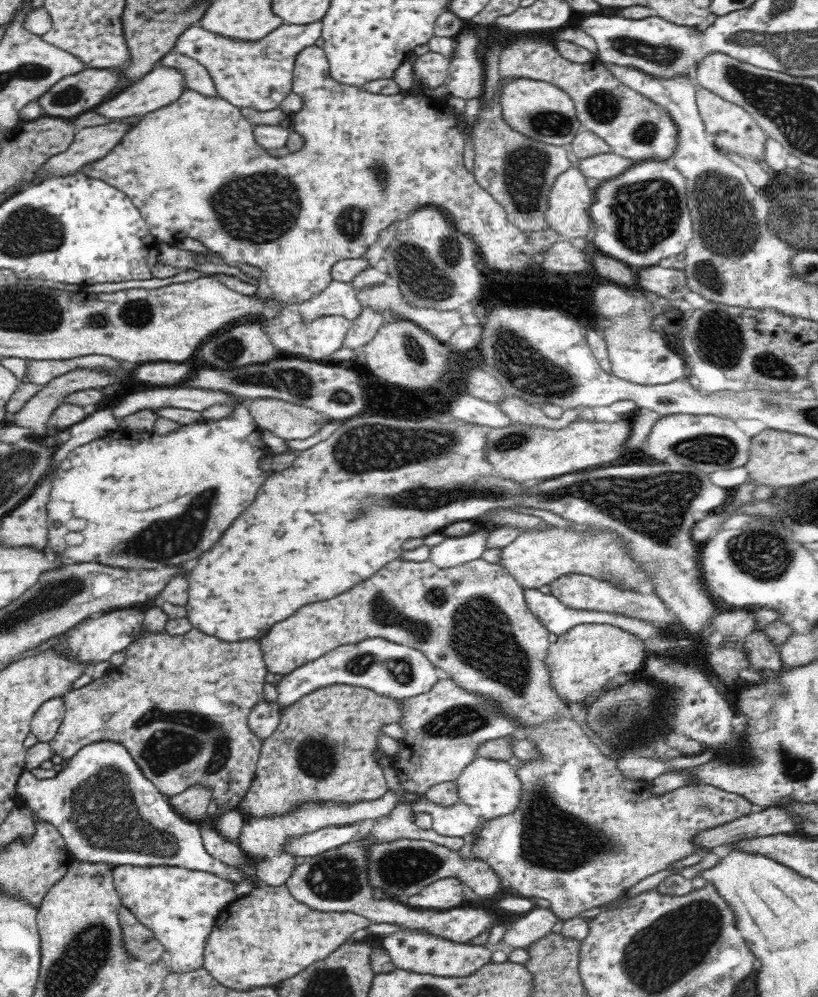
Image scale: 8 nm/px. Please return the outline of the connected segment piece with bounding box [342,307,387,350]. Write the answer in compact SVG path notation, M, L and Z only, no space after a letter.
M363 307L361 315L348 329L342 347L349 350L362 350L376 336L386 318L380 311Z

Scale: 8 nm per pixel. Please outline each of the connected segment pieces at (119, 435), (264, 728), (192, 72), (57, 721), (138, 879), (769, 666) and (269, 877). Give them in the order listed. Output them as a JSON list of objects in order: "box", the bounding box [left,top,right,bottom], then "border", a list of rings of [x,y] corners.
[{"box":[47,403,269,569],"border":[[[236,403],[233,405],[234,412],[231,417],[222,419],[222,420],[210,420],[205,419],[200,423],[194,423],[191,425],[184,425],[180,427],[177,431],[171,432],[170,434],[160,436],[154,432],[148,431],[136,431],[133,429],[121,428],[119,430],[113,431],[112,433],[106,435],[102,438],[97,438],[96,440],[88,442],[88,444],[84,444],[82,446],[78,446],[78,448],[72,449],[68,456],[60,463],[60,468],[57,468],[57,471],[54,472],[55,477],[52,480],[52,487],[49,495],[49,500],[47,504],[47,516],[48,516],[48,525],[47,530],[49,535],[49,546],[56,551],[56,553],[60,553],[62,557],[65,559],[70,558],[76,563],[99,563],[107,566],[118,567],[122,569],[154,569],[162,566],[173,566],[180,565],[186,561],[193,560],[195,558],[200,558],[202,554],[206,553],[213,549],[215,544],[218,542],[219,538],[226,533],[226,530],[229,530],[230,526],[244,513],[246,507],[252,503],[258,494],[258,490],[264,486],[264,481],[269,477],[268,473],[265,470],[260,469],[260,458],[262,456],[269,454],[268,448],[261,437],[261,428],[256,424],[256,421],[252,418],[250,411],[244,407],[244,405],[240,403]]]},{"box":[248,696,281,742],"border":[[[262,696],[260,702],[253,706],[248,716],[248,726],[252,733],[264,742],[278,728],[281,708],[277,701],[269,701]]]},{"box":[160,49,220,98],"border":[[[173,49],[160,62],[182,71],[186,75],[188,89],[193,89],[208,98],[220,97],[218,91],[216,91],[216,85],[212,81],[212,76],[196,59],[183,56]]]},{"box":[31,697,66,743],"border":[[[62,697],[48,699],[34,713],[31,732],[40,742],[49,743],[64,720],[66,707]]]},{"box":[113,865,239,972],"border":[[[122,865],[117,866],[113,873],[121,903],[162,943],[169,971],[188,972],[203,968],[206,938],[219,914],[239,898],[235,891],[236,882],[213,872],[179,866]]]},{"box":[743,630,783,671],"border":[[[762,630],[750,634],[743,646],[750,661],[750,669],[779,671],[783,668],[779,649],[781,645],[774,644]]]},{"box":[238,790,398,886],"border":[[[389,790],[382,798],[358,802],[306,800],[306,802],[300,802],[298,806],[292,806],[288,812],[278,814],[278,816],[265,816],[265,814],[264,816],[247,816],[242,812],[244,822],[238,846],[252,863],[258,880],[266,885],[280,886],[290,878],[296,864],[297,856],[287,850],[288,841],[328,826],[352,824],[352,822],[366,820],[366,818],[378,819],[390,814],[396,804],[398,804],[398,795]]]}]

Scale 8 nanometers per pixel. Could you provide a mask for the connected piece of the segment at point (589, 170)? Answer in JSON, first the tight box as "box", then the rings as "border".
{"box":[578,153,634,181],"border":[[[608,153],[592,156],[588,160],[578,161],[579,169],[587,178],[607,181],[626,172],[634,163],[632,159],[623,158],[618,154]]]}

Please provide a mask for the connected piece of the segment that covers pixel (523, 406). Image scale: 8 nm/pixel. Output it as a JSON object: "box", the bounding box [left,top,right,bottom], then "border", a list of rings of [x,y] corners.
{"box":[500,396,579,430],"border":[[[510,396],[500,404],[501,409],[515,423],[546,427],[549,430],[560,430],[578,420],[579,409],[571,408],[564,411],[560,418],[551,418],[540,406],[534,406],[521,398]]]}

